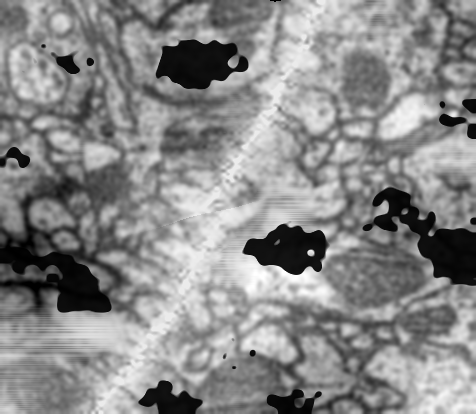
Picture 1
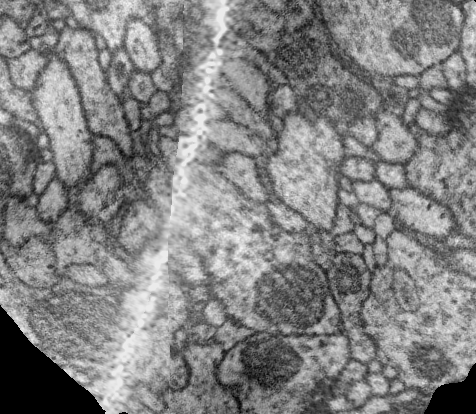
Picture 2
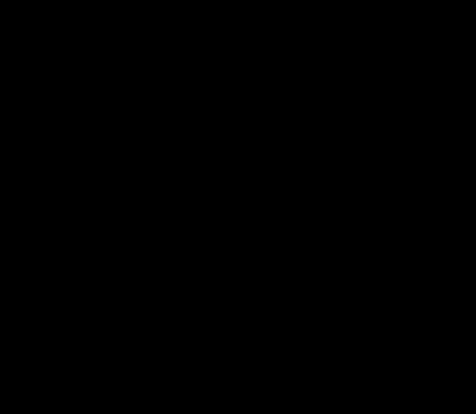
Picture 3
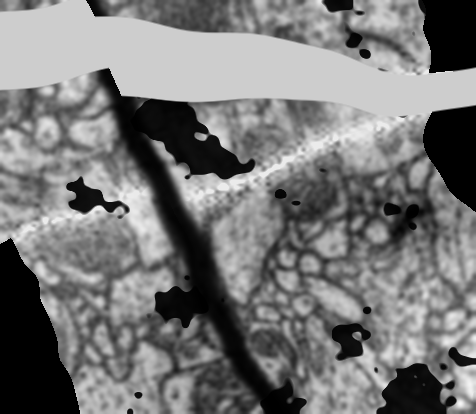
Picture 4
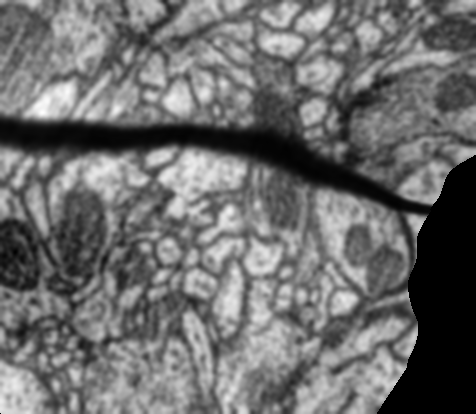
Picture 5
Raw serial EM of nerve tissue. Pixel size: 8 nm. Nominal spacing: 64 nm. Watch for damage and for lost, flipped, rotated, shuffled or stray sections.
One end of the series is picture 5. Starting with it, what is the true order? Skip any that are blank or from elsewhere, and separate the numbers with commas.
5, 4, 2, 1

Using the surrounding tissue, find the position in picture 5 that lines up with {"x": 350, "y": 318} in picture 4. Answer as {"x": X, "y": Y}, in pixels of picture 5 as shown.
{"x": 221, "y": 334}

